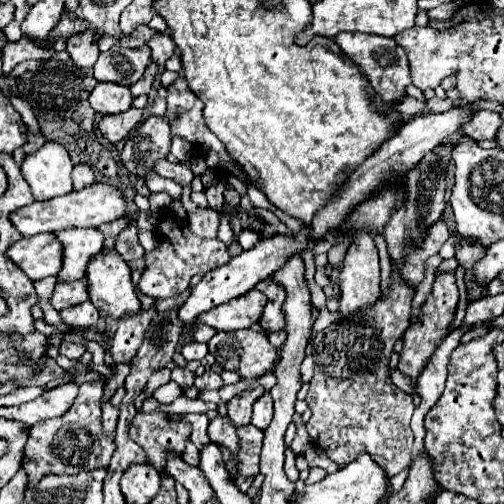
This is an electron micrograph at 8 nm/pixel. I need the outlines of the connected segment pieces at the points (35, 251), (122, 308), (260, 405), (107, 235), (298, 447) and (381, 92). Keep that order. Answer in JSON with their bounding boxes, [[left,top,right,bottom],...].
[[8,234,62,280],[86,254,142,320],[252,392,272,430],[100,218,130,252],[290,415,311,455],[336,32,412,104]]

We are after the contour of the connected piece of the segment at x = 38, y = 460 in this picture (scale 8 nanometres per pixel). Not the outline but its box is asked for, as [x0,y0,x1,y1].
[22,378,114,488]

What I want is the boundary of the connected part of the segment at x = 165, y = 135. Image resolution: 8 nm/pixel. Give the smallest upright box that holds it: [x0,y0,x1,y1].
[122,118,170,176]

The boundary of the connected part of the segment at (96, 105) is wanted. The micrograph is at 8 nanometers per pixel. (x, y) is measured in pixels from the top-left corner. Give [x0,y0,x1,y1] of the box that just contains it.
[90,82,132,114]

